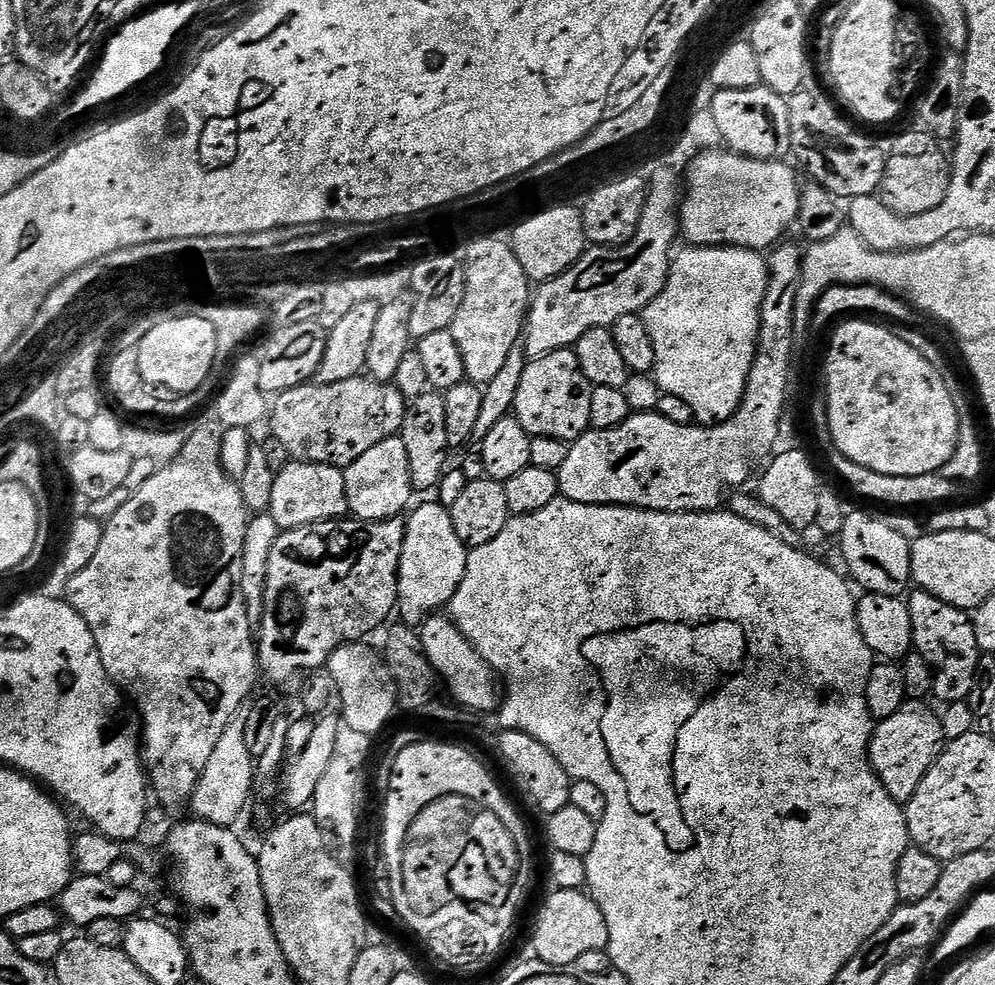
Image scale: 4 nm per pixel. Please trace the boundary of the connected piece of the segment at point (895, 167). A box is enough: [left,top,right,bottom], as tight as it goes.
[878,132,952,216]

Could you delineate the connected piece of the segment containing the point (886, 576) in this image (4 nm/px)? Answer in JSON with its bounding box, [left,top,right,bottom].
[838,510,912,596]

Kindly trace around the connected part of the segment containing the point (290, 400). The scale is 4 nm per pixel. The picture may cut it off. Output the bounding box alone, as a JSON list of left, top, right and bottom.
[270,374,407,469]

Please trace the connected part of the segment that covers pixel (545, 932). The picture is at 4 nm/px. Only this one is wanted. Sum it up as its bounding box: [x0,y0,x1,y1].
[532,891,608,968]

